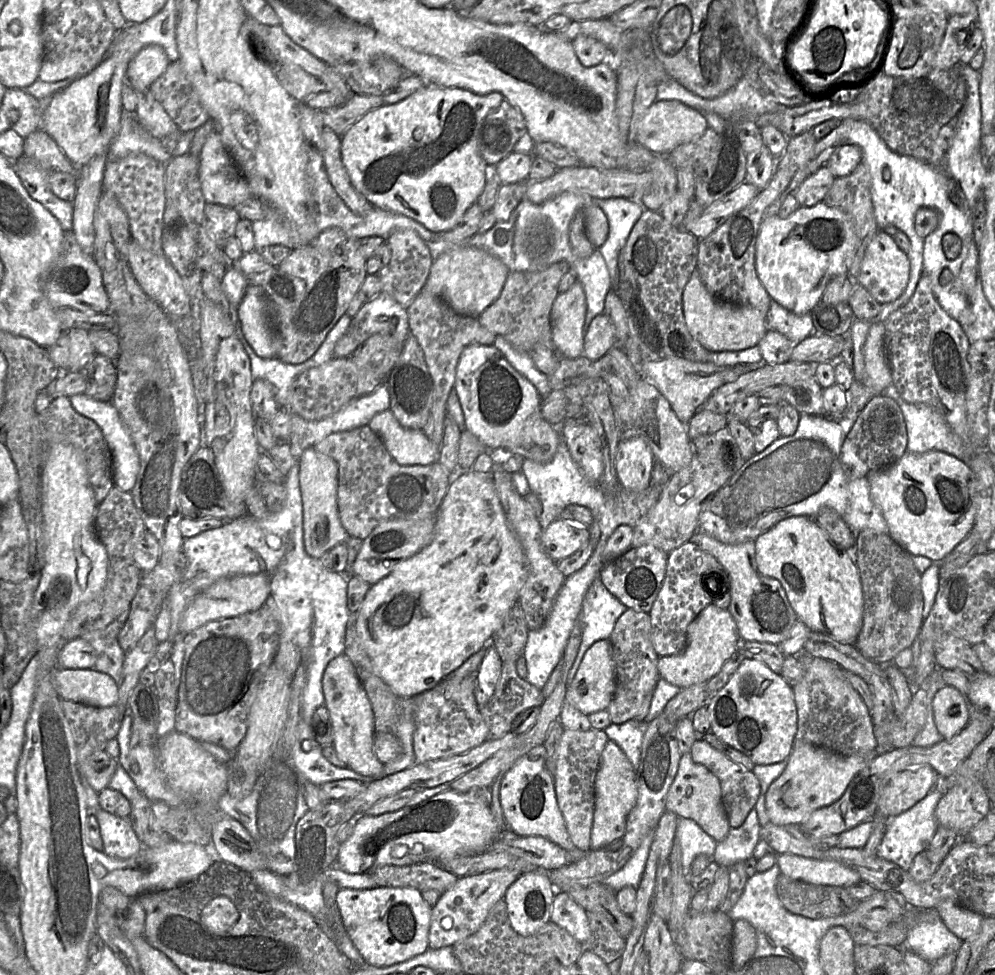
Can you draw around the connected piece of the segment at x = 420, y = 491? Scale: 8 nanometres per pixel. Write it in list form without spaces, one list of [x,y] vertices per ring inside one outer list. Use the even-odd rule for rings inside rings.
[[[369,425],[332,433],[314,447],[336,461],[340,520],[350,536],[362,541],[385,521],[417,522],[436,514],[452,480],[452,475],[439,462],[412,466],[398,464]]]

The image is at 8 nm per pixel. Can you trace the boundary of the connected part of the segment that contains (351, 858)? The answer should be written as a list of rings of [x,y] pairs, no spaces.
[[[452,789],[441,792],[417,806],[404,807],[379,816],[363,814],[351,836],[340,844],[337,867],[360,874],[385,865],[410,866],[437,863],[485,851],[504,830],[487,805],[475,793]]]

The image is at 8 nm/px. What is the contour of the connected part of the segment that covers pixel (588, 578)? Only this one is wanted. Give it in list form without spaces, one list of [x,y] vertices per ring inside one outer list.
[[[594,550],[586,565],[571,576],[566,577],[545,625],[539,630],[528,632],[523,650],[527,667],[527,677],[525,680],[535,687],[542,689],[555,667],[561,661],[570,632],[575,621],[579,618],[584,596],[592,582],[599,577],[600,565],[601,554],[596,553],[596,550]]]

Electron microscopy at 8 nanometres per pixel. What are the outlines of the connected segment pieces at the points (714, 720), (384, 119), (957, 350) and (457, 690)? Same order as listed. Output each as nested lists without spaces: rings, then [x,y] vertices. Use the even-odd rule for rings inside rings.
[[[745,659],[736,672],[714,696],[708,699],[711,729],[719,739],[747,755],[755,765],[775,764],[790,756],[798,728],[798,714],[792,686],[768,666]]]
[[[427,83],[423,88],[397,103],[384,103],[377,108],[371,109],[341,136],[342,161],[349,174],[352,185],[376,208],[389,210],[410,217],[433,232],[451,230],[459,222],[467,208],[476,202],[477,197],[480,195],[488,179],[488,173],[493,174],[493,167],[495,166],[488,166],[484,162],[480,155],[478,145],[482,124],[485,118],[488,114],[497,109],[503,101],[505,101],[505,99],[499,92],[481,95],[463,88],[443,87],[435,83]]]
[[[922,273],[909,301],[883,322],[884,344],[893,385],[913,404],[925,404],[940,412],[962,443],[971,444],[966,417],[966,394],[970,381],[967,354],[970,342],[961,325],[949,316],[935,298],[929,276]]]
[[[476,674],[468,675],[460,681],[448,681],[448,678],[444,678],[434,688],[414,697],[404,698],[415,701],[415,731],[413,735],[415,763],[424,763],[465,753],[489,738],[488,727],[476,702],[475,687]]]

